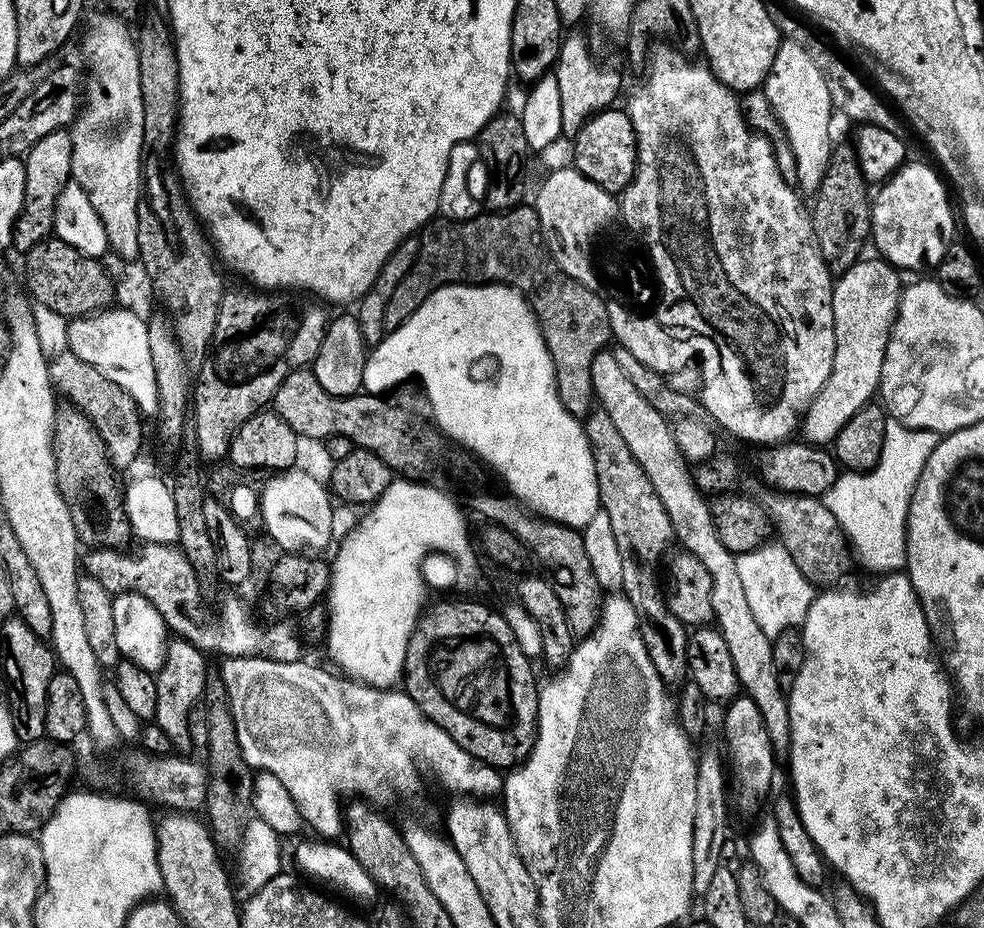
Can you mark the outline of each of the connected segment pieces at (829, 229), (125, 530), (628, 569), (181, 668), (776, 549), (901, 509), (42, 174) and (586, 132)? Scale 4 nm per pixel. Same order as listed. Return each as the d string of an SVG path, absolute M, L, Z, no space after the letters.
M837 143L832 149L829 166L822 182L814 193L816 205L810 208L812 233L824 259L824 265L833 274L843 274L861 259L864 240L869 239L872 231L872 204L869 181L864 178L864 169L860 167L860 158L851 143Z
M64 406L57 411L52 449L56 459L58 490L70 510L77 541L81 545L89 544L87 547L92 550L127 549L128 539L132 540L134 535L124 508L122 484L116 481L117 469L112 467L98 430L79 409Z
M593 410L583 425L590 454L594 458L600 506L607 518L610 518L610 525L623 555L622 594L630 606L634 606L650 662L654 662L654 670L658 670L666 682L685 679L688 670L686 646L689 629L668 608L665 589L662 586L660 589L660 576L656 573L656 559L660 552L674 544L670 514L666 514L662 498L654 494L654 486L650 486L646 470L642 470L642 466L638 466L638 458L630 454L630 446L626 446L622 434L614 427L610 414L603 410Z
M172 638L168 641L168 649L164 655L164 665L155 673L158 686L158 710L155 724L162 726L166 738L170 738L173 749L184 754L192 744L192 707L203 701L208 687L210 669L205 653L195 648L188 640Z
M765 542L759 548L739 553L736 565L738 574L742 577L742 586L746 590L746 602L750 602L754 622L762 626L762 634L775 638L803 625L812 605L814 586L804 577L802 570L794 566L794 558L786 554L779 542Z
M891 418L884 422L882 454L869 472L841 471L834 486L822 497L826 510L834 514L851 551L875 574L896 574L908 563L906 534L908 511L914 486L934 450L942 439L941 433L907 428Z
M59 130L46 134L38 142L34 142L23 157L26 170L26 198L22 206L22 214L14 226L12 248L27 254L38 242L49 239L53 235L54 210L58 194L72 175L72 137L67 131Z
M613 106L591 116L576 133L572 144L571 163L590 182L602 190L619 194L624 191L636 173L636 131L623 107Z

